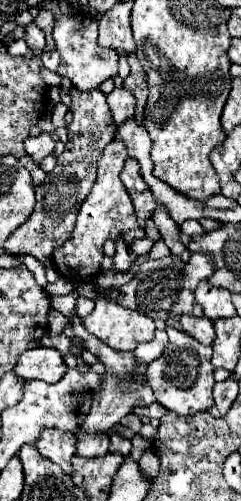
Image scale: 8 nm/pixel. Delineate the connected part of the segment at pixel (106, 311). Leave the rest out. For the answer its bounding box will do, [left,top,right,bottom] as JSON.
[82,293,154,351]

